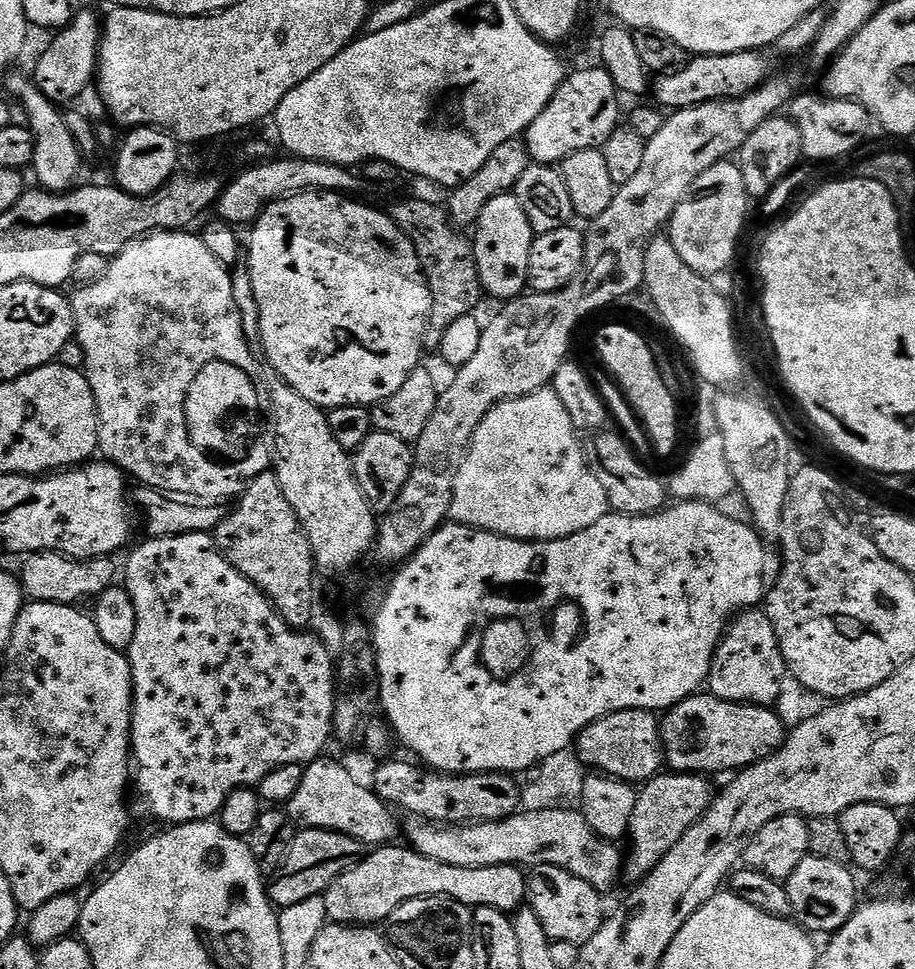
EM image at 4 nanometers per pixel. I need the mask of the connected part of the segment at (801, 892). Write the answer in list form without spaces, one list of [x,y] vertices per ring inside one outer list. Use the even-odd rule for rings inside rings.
[[[811,854],[804,856],[794,869],[794,874],[790,874],[786,881],[795,923],[812,934],[831,934],[838,931],[855,914],[858,907],[856,880],[851,871],[853,869],[848,864],[829,862],[826,858]]]

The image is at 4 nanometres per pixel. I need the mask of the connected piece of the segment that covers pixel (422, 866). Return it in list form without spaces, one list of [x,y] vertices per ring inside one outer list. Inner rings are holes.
[[[380,846],[369,851],[346,874],[342,874],[324,893],[326,914],[333,924],[349,926],[376,926],[387,921],[398,906],[411,900],[426,900],[444,896],[447,900],[457,900],[467,908],[493,908],[499,912],[515,913],[525,903],[528,882],[525,873],[517,865],[450,866],[434,858],[426,858],[412,851],[411,847]]]

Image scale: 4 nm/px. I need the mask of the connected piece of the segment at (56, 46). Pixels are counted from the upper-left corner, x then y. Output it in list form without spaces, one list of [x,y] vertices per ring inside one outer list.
[[[77,9],[72,22],[61,29],[50,46],[38,60],[36,70],[32,73],[36,87],[53,103],[63,104],[80,95],[86,86],[95,79],[99,69],[100,42],[103,36],[101,17],[88,9]]]

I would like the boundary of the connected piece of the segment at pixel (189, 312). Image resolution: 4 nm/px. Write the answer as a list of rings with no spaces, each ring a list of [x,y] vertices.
[[[188,230],[179,232],[149,232],[147,236],[141,236],[139,240],[130,242],[125,248],[117,252],[115,256],[108,261],[106,274],[98,278],[93,284],[85,284],[77,287],[76,293],[71,293],[72,309],[76,319],[75,340],[79,342],[84,351],[83,373],[88,377],[90,390],[94,394],[96,403],[96,413],[100,416],[100,446],[99,451],[105,452],[107,459],[111,463],[117,464],[119,468],[124,469],[129,477],[137,476],[139,483],[145,488],[157,488],[159,492],[175,494],[180,498],[195,498],[200,502],[225,502],[233,496],[239,498],[243,496],[244,491],[252,483],[254,478],[258,478],[263,472],[269,471],[274,464],[274,453],[266,450],[258,450],[252,454],[250,462],[244,462],[242,466],[234,468],[232,462],[232,448],[224,446],[206,446],[200,438],[196,444],[190,432],[188,424],[188,398],[190,392],[200,378],[200,374],[214,364],[224,364],[230,368],[244,366],[252,370],[254,366],[262,366],[257,353],[246,342],[246,334],[242,326],[242,314],[238,310],[238,302],[234,302],[234,286],[232,285],[232,273],[214,254],[210,254],[210,249],[206,247],[206,242],[200,240],[199,235],[193,234]]]

